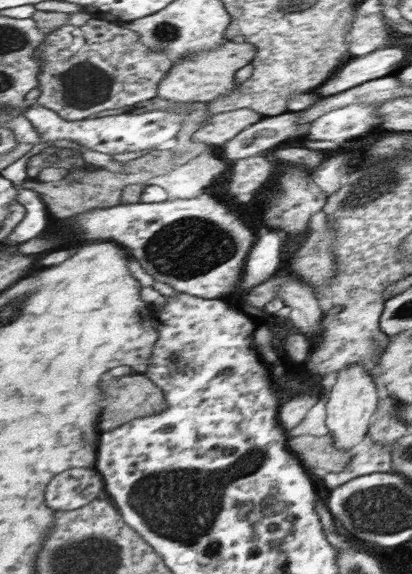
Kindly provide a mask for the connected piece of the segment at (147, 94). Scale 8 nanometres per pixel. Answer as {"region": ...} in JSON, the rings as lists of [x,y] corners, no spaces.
{"region":[[[100,16],[92,17],[85,25],[66,25],[56,32],[53,32],[48,36],[48,39],[46,39],[42,48],[38,49],[38,55],[40,55],[41,58],[44,58],[45,68],[41,70],[41,84],[39,88],[42,93],[37,100],[37,104],[49,109],[54,109],[54,111],[60,113],[60,116],[69,121],[94,118],[94,114],[114,114],[114,110],[126,110],[126,106],[138,106],[138,102],[150,102],[152,98],[159,96],[162,82],[168,78],[169,71],[172,68],[172,58],[170,58],[170,54],[164,53],[164,51],[154,50],[152,47],[146,45],[146,43],[142,41],[141,34],[138,33],[138,31],[132,31],[120,25],[120,23],[114,23],[109,17],[104,18]]]}

